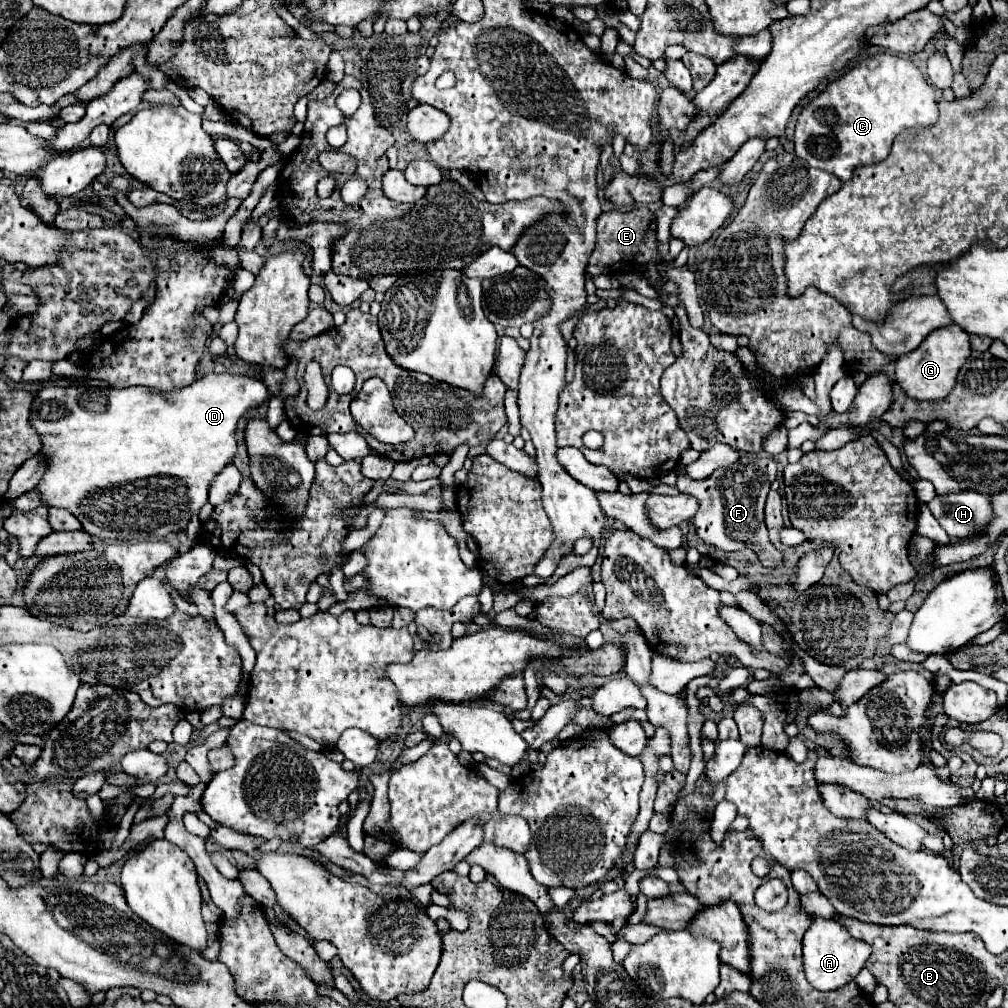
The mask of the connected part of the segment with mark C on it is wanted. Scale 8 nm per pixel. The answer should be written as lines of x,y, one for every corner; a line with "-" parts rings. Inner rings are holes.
877,53
827,83
815,99
803,105
795,125
793,147
795,155
811,167
849,181
855,167
887,159
891,143
899,133
933,125
937,117
935,91
921,71
909,59

